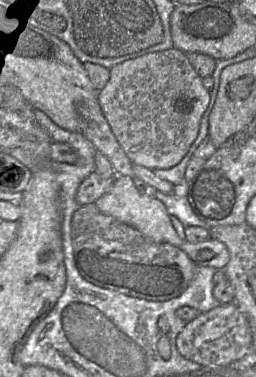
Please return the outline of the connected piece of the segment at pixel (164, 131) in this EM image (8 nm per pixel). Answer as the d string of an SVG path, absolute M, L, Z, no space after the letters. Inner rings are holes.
M175 47L126 60L110 69L110 78L98 92L98 101L111 130L133 164L145 168L169 169L177 165L195 141L201 118L210 101L210 91L202 84L186 54Z

